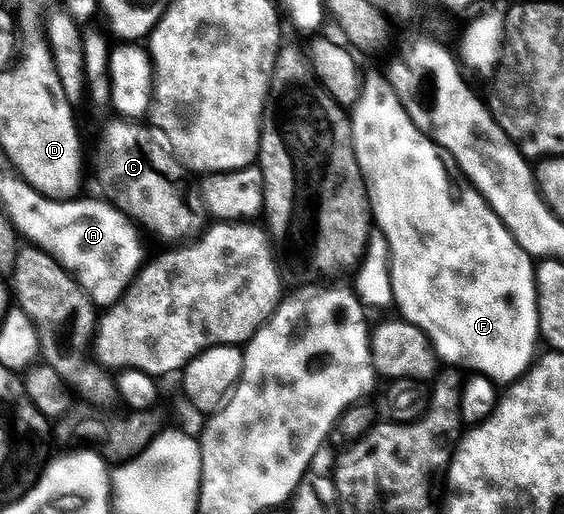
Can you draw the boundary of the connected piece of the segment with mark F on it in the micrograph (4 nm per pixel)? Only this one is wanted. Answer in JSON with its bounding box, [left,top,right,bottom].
[350,74,541,385]

